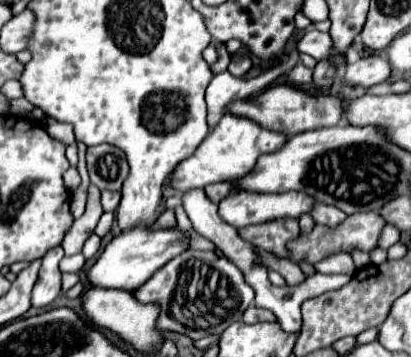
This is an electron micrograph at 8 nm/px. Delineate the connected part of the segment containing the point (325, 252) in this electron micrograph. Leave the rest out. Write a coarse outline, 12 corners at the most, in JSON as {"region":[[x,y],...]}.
{"region":[[353,213],[315,225],[287,245],[287,259],[313,265],[339,251],[371,253],[385,221]]}

